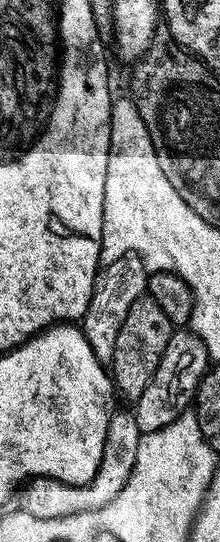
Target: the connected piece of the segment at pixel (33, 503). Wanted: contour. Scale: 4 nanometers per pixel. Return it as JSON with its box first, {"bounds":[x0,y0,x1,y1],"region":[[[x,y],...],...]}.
{"bounds":[18,411,141,518],"region":[[[113,411],[108,417],[106,430],[106,444],[102,446],[102,460],[98,466],[98,474],[88,484],[62,484],[52,480],[49,476],[38,476],[29,479],[19,489],[18,508],[35,518],[63,518],[78,516],[81,512],[95,512],[102,506],[109,504],[126,486],[130,474],[134,470],[134,458],[138,458],[138,442],[141,438],[140,427],[136,421],[135,411]]]}

